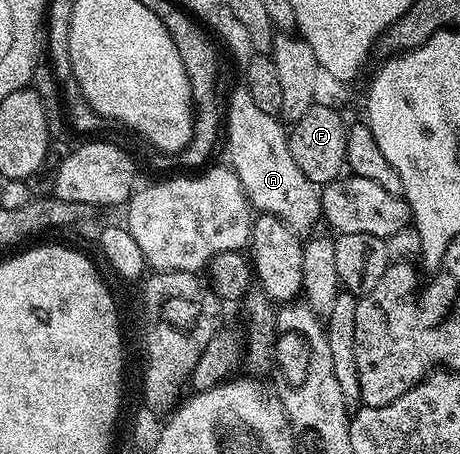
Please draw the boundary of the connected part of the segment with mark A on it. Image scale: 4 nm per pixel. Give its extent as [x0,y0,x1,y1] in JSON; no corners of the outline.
[226,87,321,235]

